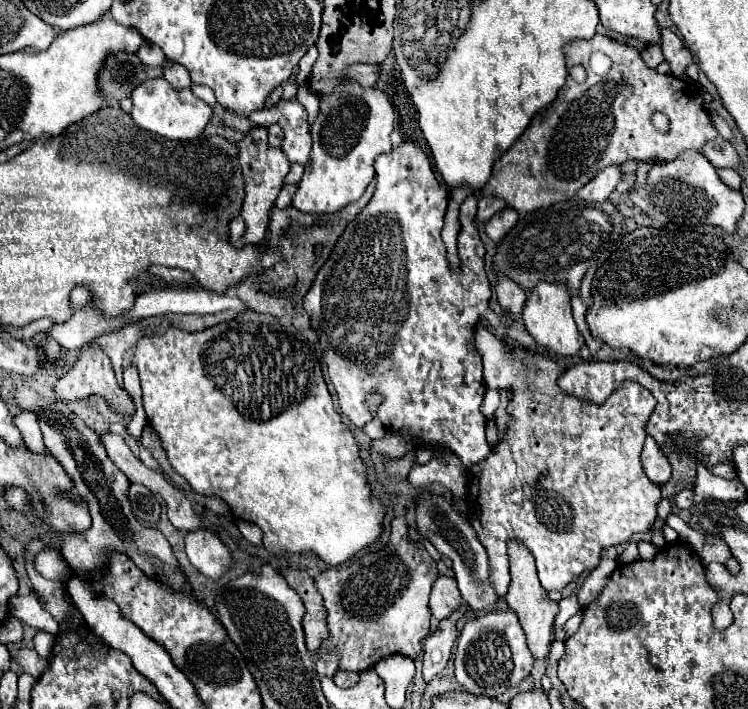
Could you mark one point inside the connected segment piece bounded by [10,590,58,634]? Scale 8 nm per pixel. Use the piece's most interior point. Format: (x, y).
(29, 609)

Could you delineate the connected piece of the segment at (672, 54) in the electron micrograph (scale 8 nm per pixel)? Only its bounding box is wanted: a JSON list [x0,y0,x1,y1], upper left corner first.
[660,28,694,78]

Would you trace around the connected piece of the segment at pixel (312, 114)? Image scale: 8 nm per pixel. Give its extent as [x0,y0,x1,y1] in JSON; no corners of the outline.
[296,84,320,124]

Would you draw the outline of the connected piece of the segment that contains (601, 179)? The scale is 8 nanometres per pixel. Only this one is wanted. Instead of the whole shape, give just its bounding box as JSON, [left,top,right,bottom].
[578,166,620,204]

